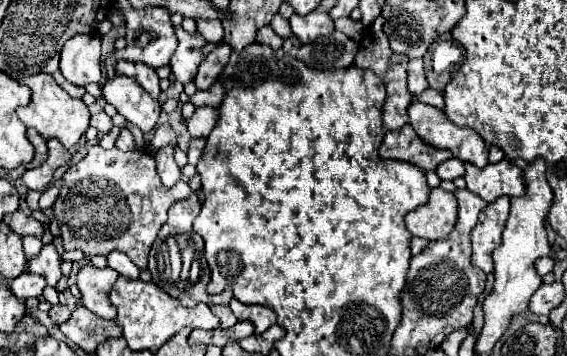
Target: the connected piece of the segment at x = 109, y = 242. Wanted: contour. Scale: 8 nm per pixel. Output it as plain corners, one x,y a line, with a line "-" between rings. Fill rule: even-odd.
99,143
89,149
83,161
63,175
63,181
65,185
53,203
63,249
81,249
85,257
123,251
139,269
147,267
149,249
161,225
167,221
167,209
191,193
189,185
183,181
173,189
163,189
155,171
155,161
147,153
125,153
117,147
103,149

